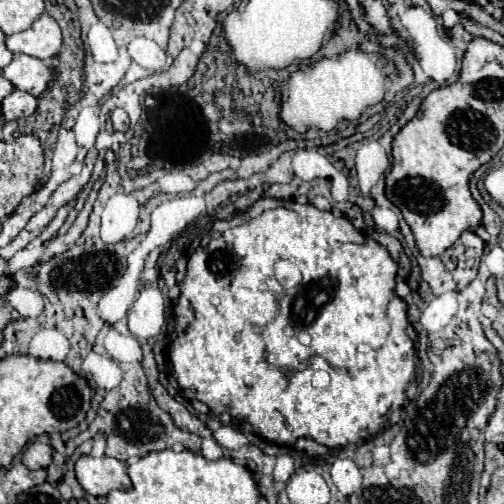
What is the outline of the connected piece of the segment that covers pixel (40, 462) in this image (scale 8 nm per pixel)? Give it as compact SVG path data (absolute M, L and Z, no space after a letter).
M38 441L30 443L22 453L22 463L28 469L44 469L50 465L50 461L52 461L52 447Z

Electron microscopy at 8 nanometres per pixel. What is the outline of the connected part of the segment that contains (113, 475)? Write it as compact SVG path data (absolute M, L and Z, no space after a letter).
M84 455L76 461L76 479L88 495L104 497L112 489L128 489L130 477L126 463L114 457Z

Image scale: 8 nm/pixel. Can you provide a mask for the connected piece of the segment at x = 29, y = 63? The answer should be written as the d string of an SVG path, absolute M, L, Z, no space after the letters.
M16 55L16 57L12 59L12 63L2 69L2 75L4 75L16 89L28 91L30 95L36 95L36 97L38 97L40 93L44 93L44 89L46 89L48 83L52 81L52 69L50 69L46 63L42 63L40 59L30 57L30 55Z

